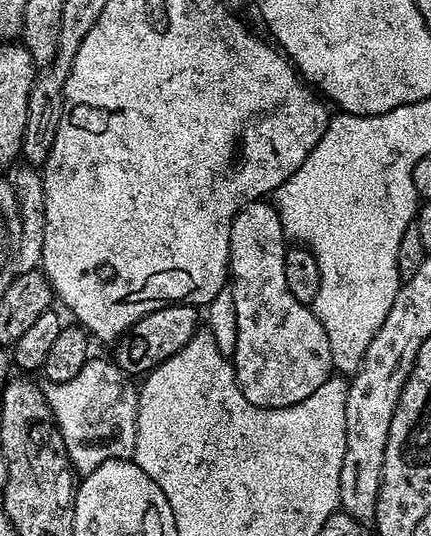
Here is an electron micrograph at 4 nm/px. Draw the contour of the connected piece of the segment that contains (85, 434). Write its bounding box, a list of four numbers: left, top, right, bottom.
[45,363,114,474]

